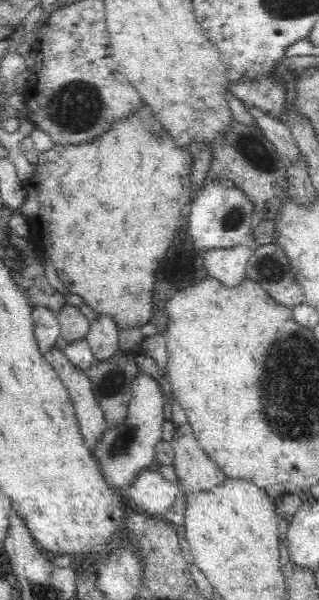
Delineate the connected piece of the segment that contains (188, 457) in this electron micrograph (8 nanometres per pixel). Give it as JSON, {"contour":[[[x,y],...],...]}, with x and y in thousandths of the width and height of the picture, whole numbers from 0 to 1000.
{"contour":[[[592,705],[567,707],[549,715],[545,727],[533,735],[542,752],[549,753],[545,768],[539,772],[549,790],[555,790],[555,808],[561,812],[558,830],[539,842],[539,847],[511,858],[514,867],[542,877],[580,877],[583,832],[592,823],[621,823],[624,820],[668,817],[696,808],[708,800],[699,785],[687,783],[668,768],[643,758],[643,753],[624,747],[618,730],[605,722],[605,713]]]}

